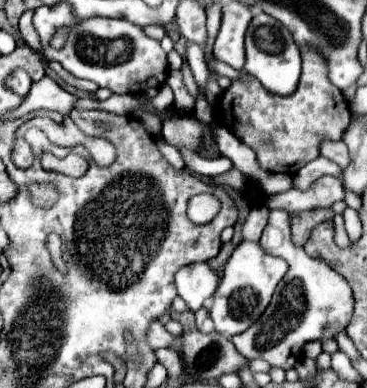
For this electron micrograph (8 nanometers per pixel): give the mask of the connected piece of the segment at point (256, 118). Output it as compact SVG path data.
M299 47L303 59L303 75L299 87L293 95L281 97L269 93L257 79L245 75L233 81L231 87L221 95L223 109L231 115L231 131L243 141L243 131L253 131L253 151L259 165L273 173L295 175L305 163L319 157L319 145L325 139L339 141L351 121L351 111L347 111L347 99L327 77L327 61L315 47Z

